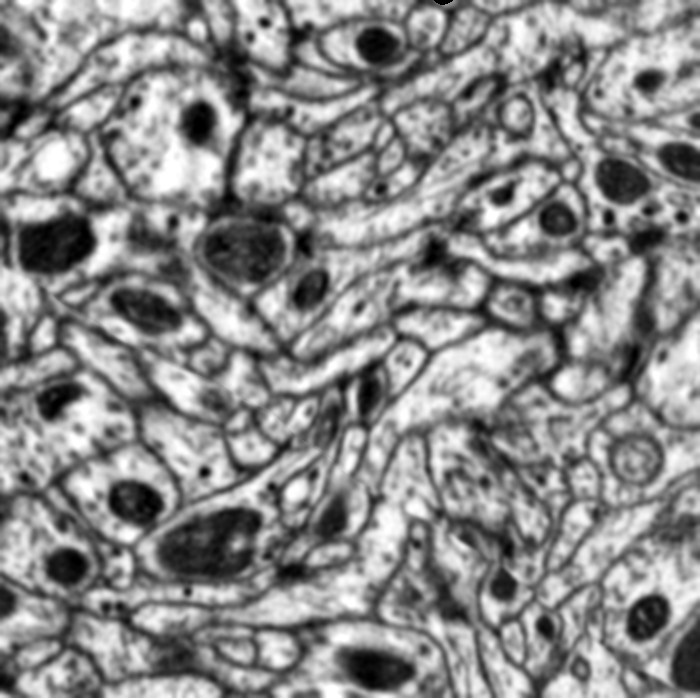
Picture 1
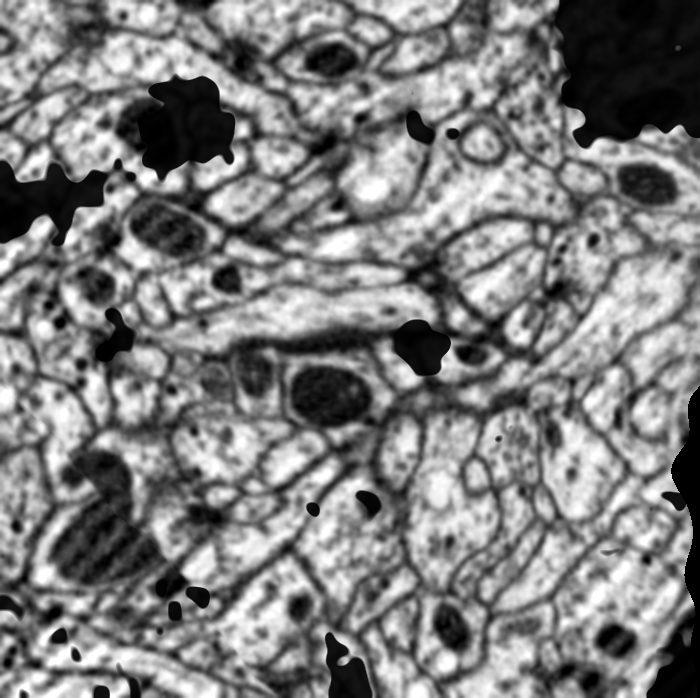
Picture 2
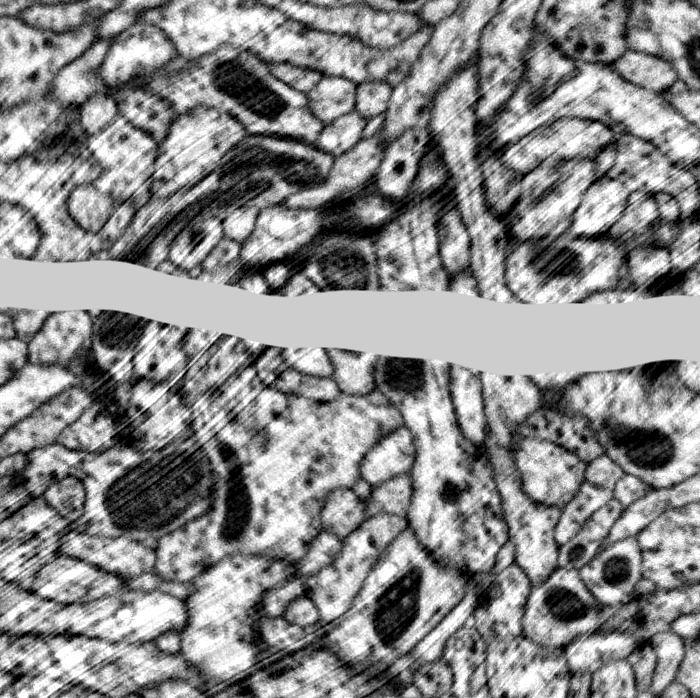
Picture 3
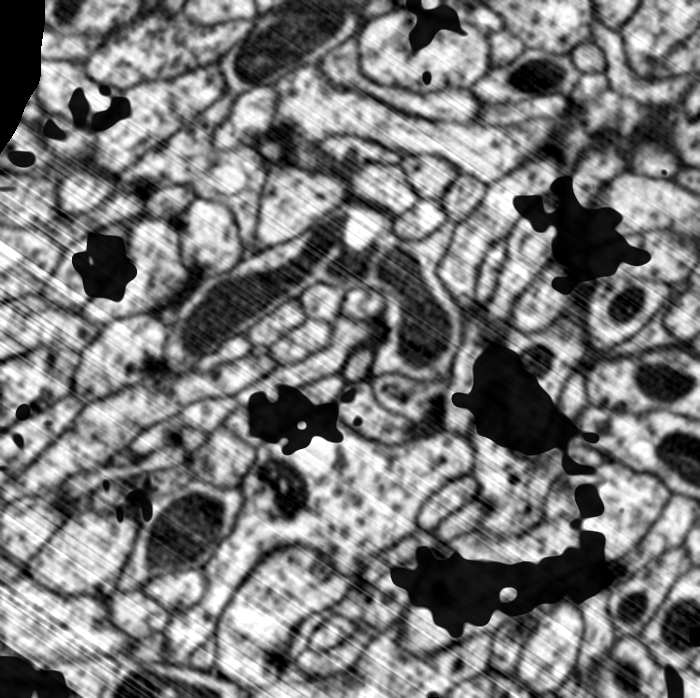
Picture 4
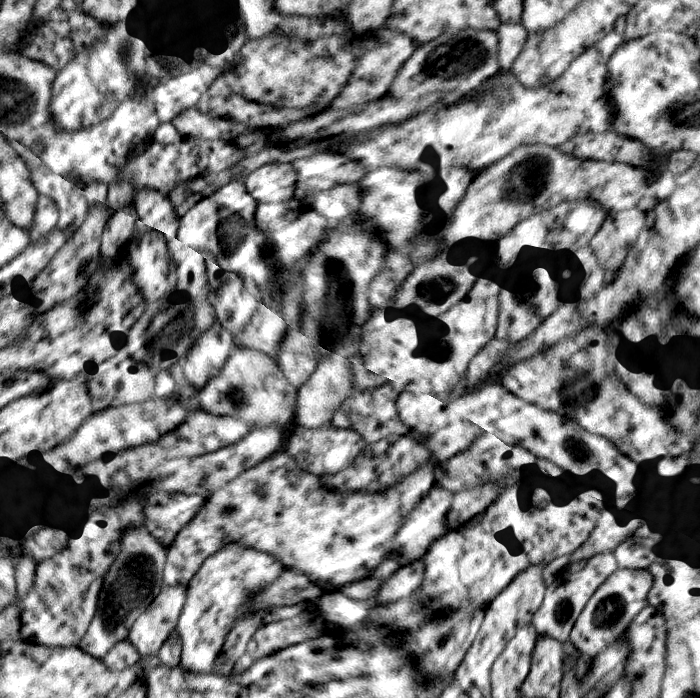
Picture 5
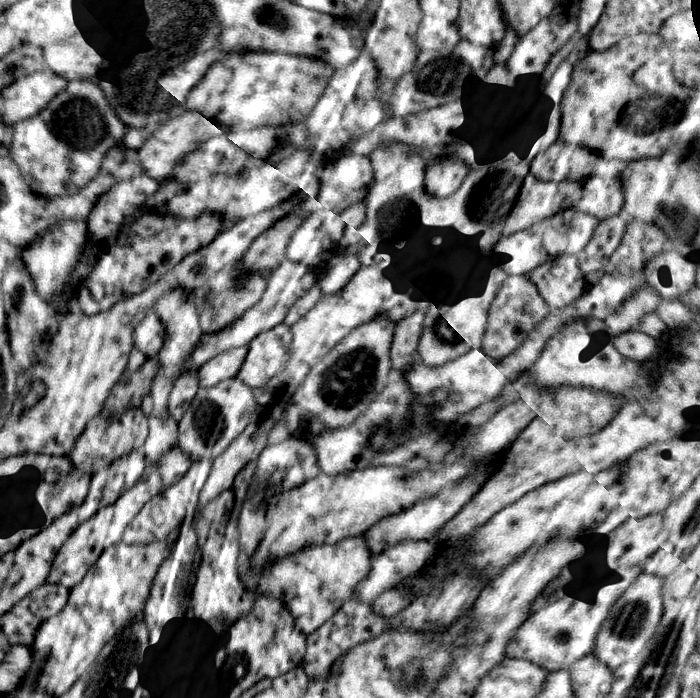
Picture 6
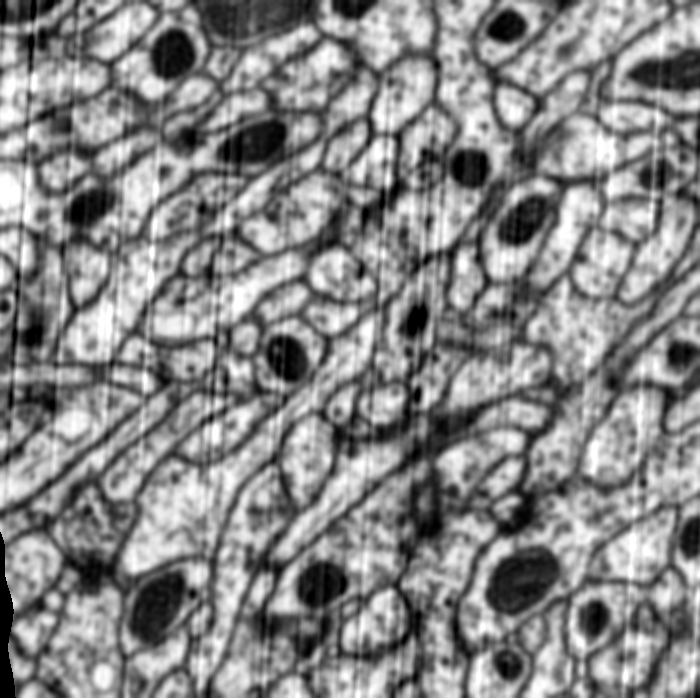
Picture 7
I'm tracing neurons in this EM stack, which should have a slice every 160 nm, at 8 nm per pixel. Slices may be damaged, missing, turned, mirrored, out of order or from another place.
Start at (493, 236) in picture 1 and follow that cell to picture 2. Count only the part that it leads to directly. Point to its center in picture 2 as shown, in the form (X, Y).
(493, 294)

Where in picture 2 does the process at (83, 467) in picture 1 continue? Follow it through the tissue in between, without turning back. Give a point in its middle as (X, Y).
(54, 418)

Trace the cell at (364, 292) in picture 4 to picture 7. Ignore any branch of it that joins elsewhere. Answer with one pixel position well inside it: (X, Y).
(290, 300)

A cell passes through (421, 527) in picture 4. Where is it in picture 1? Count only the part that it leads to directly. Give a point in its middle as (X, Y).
(354, 441)

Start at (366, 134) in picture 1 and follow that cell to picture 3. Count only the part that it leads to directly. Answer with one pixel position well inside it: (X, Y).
(372, 100)

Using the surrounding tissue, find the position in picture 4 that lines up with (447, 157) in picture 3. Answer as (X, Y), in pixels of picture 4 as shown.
(537, 249)

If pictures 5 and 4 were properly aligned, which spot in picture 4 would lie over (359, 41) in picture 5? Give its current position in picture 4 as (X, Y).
(473, 39)

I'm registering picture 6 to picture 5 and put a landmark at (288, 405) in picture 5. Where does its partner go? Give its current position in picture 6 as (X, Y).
(247, 415)

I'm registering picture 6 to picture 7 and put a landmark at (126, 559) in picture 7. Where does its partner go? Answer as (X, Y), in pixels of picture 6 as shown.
(70, 652)

